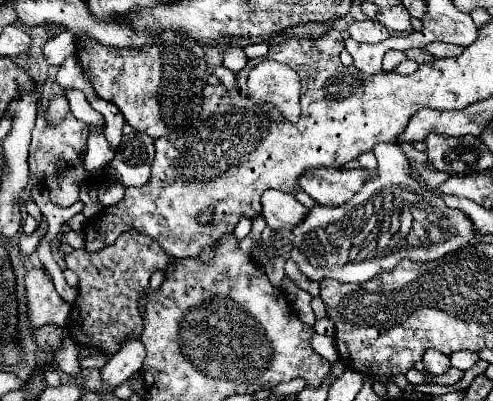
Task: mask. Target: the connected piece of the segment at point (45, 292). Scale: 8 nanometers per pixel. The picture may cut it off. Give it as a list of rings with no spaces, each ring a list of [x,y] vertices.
[[[33,268],[25,274],[25,290],[27,290],[27,316],[29,316],[29,324],[31,328],[41,328],[45,324],[57,324],[57,326],[65,326],[71,314],[71,304],[65,302],[57,292],[55,286],[49,278],[49,274],[45,274],[43,268]]]

